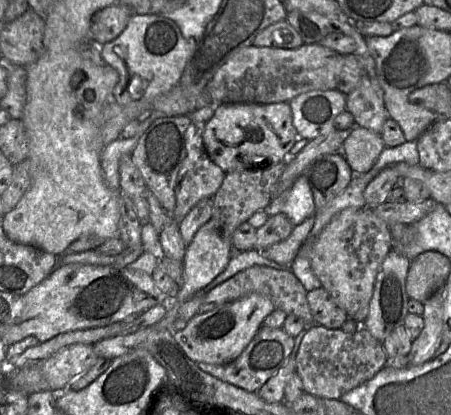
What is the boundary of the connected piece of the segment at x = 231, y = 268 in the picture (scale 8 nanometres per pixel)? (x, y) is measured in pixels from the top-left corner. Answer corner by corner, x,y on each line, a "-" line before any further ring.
252,249
248,251
236,252
230,258
223,272
221,272
211,283
202,289
200,293
196,293
194,297
204,297
217,285
254,266
283,267
267,259
264,256
264,251

